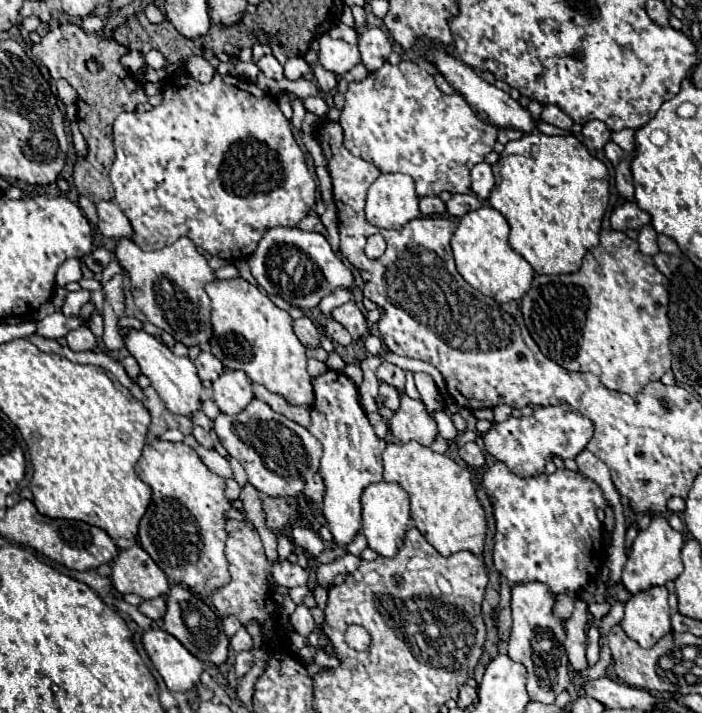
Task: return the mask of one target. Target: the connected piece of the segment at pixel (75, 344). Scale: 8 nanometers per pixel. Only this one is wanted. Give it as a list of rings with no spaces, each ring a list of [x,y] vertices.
[[[81,326],[79,330],[71,330],[67,334],[67,344],[73,352],[83,352],[83,350],[95,350],[97,348],[97,338],[87,326]]]

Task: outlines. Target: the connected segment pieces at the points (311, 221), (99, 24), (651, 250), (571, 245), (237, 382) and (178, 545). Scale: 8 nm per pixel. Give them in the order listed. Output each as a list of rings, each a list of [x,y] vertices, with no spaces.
[[[307,214],[299,224],[297,224],[299,230],[309,230],[309,232],[325,232],[325,226],[321,224],[319,216],[315,214]]]
[[[93,14],[80,20],[80,26],[89,33],[97,33],[103,29],[103,21]]]
[[[651,226],[641,228],[637,242],[639,242],[639,248],[641,248],[641,252],[643,252],[643,254],[653,256],[653,254],[657,254],[657,252],[659,252],[659,248],[657,248],[657,232],[655,232]]]
[[[541,132],[523,134],[523,138],[507,142],[501,158],[493,164],[497,178],[487,204],[501,212],[511,226],[509,244],[523,256],[537,274],[573,274],[581,268],[581,260],[589,248],[599,244],[601,220],[609,204],[609,170],[589,154],[575,136],[547,136]]]
[[[223,372],[213,382],[213,398],[223,414],[239,414],[253,400],[251,380],[243,372]]]
[[[155,440],[143,448],[143,454],[135,466],[135,474],[151,486],[153,498],[151,504],[141,518],[139,524],[139,542],[141,548],[153,558],[153,562],[165,572],[165,576],[189,588],[201,598],[211,598],[219,588],[223,588],[229,582],[229,572],[227,572],[227,556],[225,556],[225,542],[227,542],[227,518],[225,512],[231,510],[231,502],[225,496],[225,478],[213,474],[201,458],[185,446],[183,442],[163,442]]]

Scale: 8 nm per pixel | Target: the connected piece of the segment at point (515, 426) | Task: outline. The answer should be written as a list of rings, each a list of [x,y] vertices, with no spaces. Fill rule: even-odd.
[[[539,406],[529,418],[509,416],[505,422],[493,422],[491,430],[483,434],[483,446],[493,460],[503,462],[515,476],[533,478],[543,474],[545,464],[555,456],[561,460],[577,458],[593,438],[593,432],[593,422],[569,406]]]

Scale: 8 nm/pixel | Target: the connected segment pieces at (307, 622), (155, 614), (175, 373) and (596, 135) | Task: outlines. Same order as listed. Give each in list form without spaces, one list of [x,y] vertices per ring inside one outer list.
[[[303,604],[295,608],[295,612],[289,616],[289,622],[291,622],[293,630],[295,630],[297,634],[301,634],[303,638],[307,638],[307,636],[313,632],[313,628],[315,628],[315,622],[313,622],[313,618],[311,618],[309,608],[303,606]]]
[[[159,596],[159,598],[153,598],[153,600],[145,600],[141,606],[139,606],[139,610],[145,614],[145,616],[149,616],[151,620],[161,620],[163,616],[165,616],[165,612],[167,612],[167,602],[165,602],[165,598],[163,596]]]
[[[127,330],[123,334],[125,346],[129,350],[129,354],[137,360],[137,364],[141,366],[141,372],[149,378],[151,386],[157,390],[157,394],[163,398],[163,402],[167,404],[169,410],[175,410],[175,414],[193,414],[195,410],[201,408],[201,392],[203,392],[203,384],[197,376],[195,364],[189,358],[179,358],[175,356],[161,340],[157,340],[155,336],[149,336],[143,330]]]
[[[591,120],[583,126],[583,144],[589,148],[589,150],[601,150],[609,140],[611,140],[611,132],[609,128],[599,122],[599,120]]]

